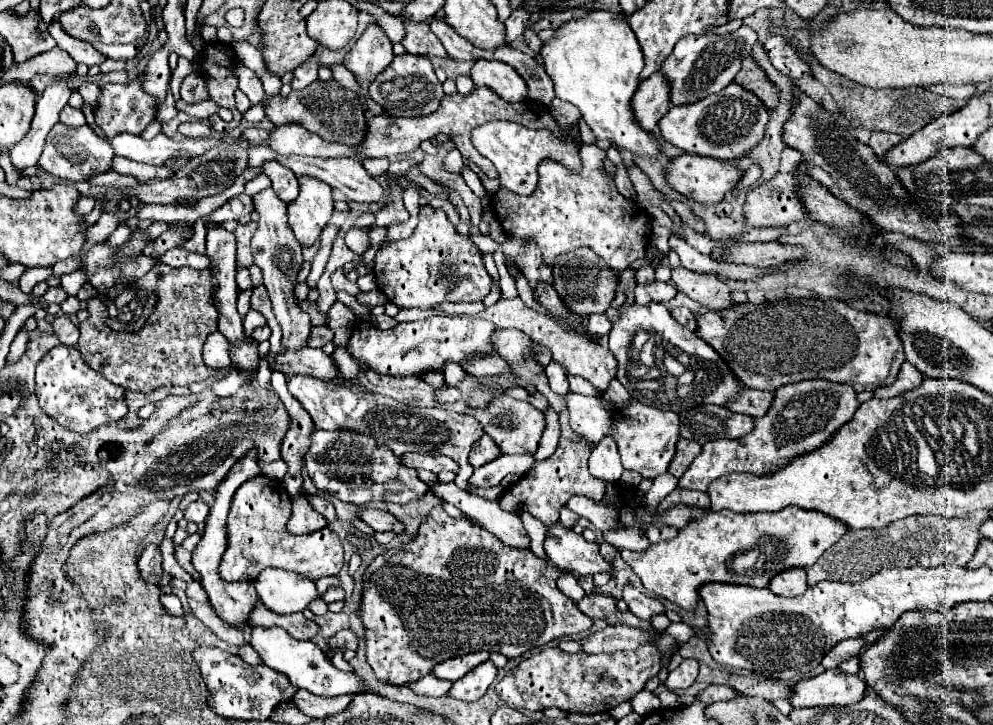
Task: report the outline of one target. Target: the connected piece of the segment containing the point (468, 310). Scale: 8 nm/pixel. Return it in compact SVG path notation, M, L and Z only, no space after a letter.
M482 301L475 303L454 303L444 302L437 304L434 309L438 312L443 312L448 315L463 315L463 314L477 314L485 309Z

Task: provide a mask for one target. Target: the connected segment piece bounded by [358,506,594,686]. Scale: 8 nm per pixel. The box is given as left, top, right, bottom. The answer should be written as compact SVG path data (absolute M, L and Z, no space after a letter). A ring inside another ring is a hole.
M436 506L424 516L414 540L402 544L400 550L376 556L364 572L364 592L358 612L364 626L366 660L378 680L404 686L430 674L436 664L456 656L486 650L518 658L556 638L586 632L594 622L578 610L574 600L556 588L560 574L558 566L548 558L538 558L530 550L510 548L478 524L466 518L450 518L442 506ZM502 546L506 548L506 564L500 562Z

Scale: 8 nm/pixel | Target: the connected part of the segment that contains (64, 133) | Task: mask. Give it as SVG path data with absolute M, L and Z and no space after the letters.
M58 122L44 146L44 152L40 156L40 166L48 172L54 174L60 180L68 180L68 182L82 182L82 180L90 180L92 176L104 174L112 168L112 158L116 156L116 152L112 150L112 146L104 140L100 140L90 126L80 126L80 128L72 128L66 126L62 122Z

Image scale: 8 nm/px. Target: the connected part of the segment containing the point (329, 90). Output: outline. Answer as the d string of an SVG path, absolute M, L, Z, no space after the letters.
M236 60L236 74L238 74L238 88L248 96L250 104L264 104L266 118L272 124L302 124L304 128L310 128L310 132L318 132L324 140L338 140L340 144L358 144L362 140L362 132L366 132L366 116L360 108L360 100L354 92L340 86L336 80L314 80L304 90L292 90L288 96L280 96L276 92L274 96L268 96L262 88L260 78L246 68L240 60Z

